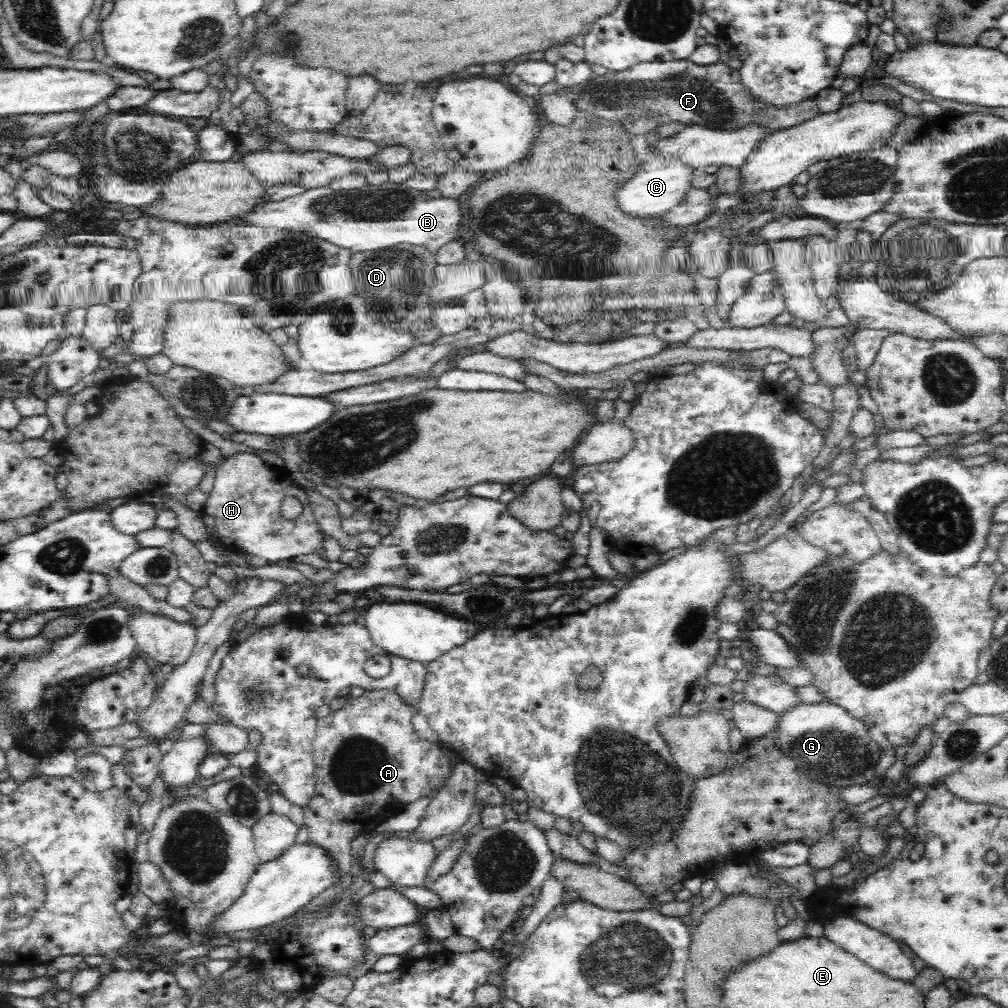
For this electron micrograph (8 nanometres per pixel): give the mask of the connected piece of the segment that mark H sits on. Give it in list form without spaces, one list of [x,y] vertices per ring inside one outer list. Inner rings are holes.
[[[239,452],[223,459],[224,461],[217,469],[212,489],[200,510],[201,520],[208,534],[218,540],[227,551],[263,556],[269,563],[292,560],[299,554],[310,554],[310,552],[316,552],[320,556],[324,554],[325,532],[314,519],[314,510],[310,505],[308,491],[292,480],[286,466],[266,465],[260,456],[249,452]],[[288,497],[298,498],[304,506],[302,518],[298,518],[294,522],[288,522],[281,517],[280,504]]]

